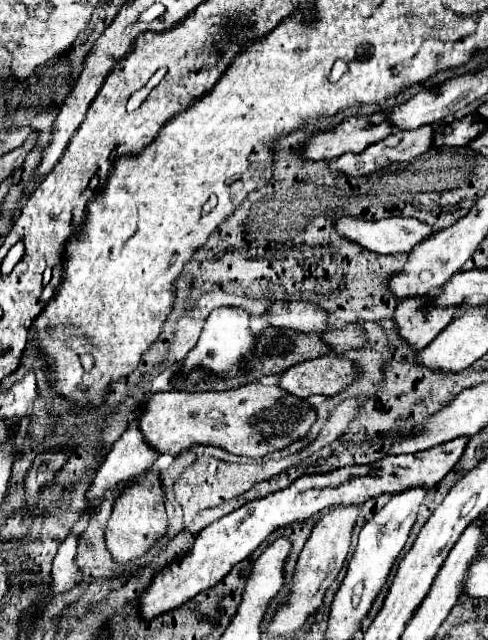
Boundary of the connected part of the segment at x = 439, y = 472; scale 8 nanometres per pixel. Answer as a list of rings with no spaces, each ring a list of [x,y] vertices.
[[[459,437],[453,441],[441,443],[439,447],[431,447],[427,451],[417,451],[411,455],[387,455],[369,465],[349,465],[349,467],[335,469],[331,473],[301,475],[289,487],[245,503],[233,513],[207,525],[195,539],[189,553],[175,559],[153,579],[151,587],[141,597],[141,607],[139,607],[141,615],[145,619],[151,619],[159,613],[177,609],[197,593],[209,587],[215,587],[231,571],[233,565],[251,557],[255,547],[259,547],[277,529],[283,529],[293,523],[303,523],[331,507],[361,505],[367,499],[379,497],[383,493],[393,495],[413,487],[435,487],[435,483],[439,483],[459,461],[465,445],[467,445],[467,437]]]

